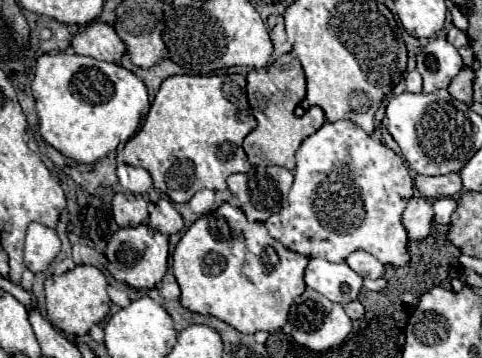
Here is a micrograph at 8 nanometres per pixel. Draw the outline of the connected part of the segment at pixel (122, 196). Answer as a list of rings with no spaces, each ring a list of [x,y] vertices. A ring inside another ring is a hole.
[[[115,193],[113,217],[119,227],[133,227],[147,219],[147,203],[131,193]]]

